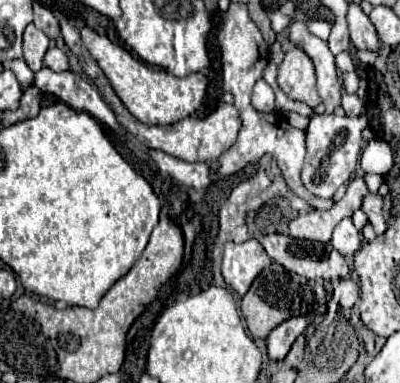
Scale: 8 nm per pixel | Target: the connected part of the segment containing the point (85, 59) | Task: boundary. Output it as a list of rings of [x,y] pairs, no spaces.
[[[63,21],[63,23],[61,23],[61,33],[63,33],[65,45],[67,45],[69,51],[79,59],[79,63],[81,63],[85,75],[93,81],[93,85],[97,87],[99,95],[105,99],[105,103],[107,103],[107,105],[111,107],[111,111],[115,113],[117,121],[119,121],[131,135],[135,135],[145,147],[149,147],[149,149],[161,149],[161,151],[165,151],[165,153],[169,153],[169,155],[173,155],[173,157],[179,157],[179,159],[189,161],[189,163],[203,163],[203,161],[215,161],[221,153],[225,153],[225,151],[235,143],[237,133],[239,133],[239,129],[241,129],[241,117],[239,117],[237,109],[235,109],[233,105],[229,105],[229,103],[223,103],[223,107],[219,107],[217,111],[213,111],[213,113],[207,115],[207,117],[185,117],[185,119],[181,119],[181,121],[177,121],[177,123],[163,125],[163,127],[161,127],[161,125],[145,125],[145,123],[141,123],[137,117],[133,117],[133,115],[127,111],[127,107],[125,107],[125,105],[121,103],[121,99],[115,95],[115,91],[111,89],[107,77],[103,75],[103,71],[99,69],[99,65],[91,59],[89,51],[83,47],[81,37],[79,37],[79,31],[77,31],[73,25],[69,25],[67,21]]]

